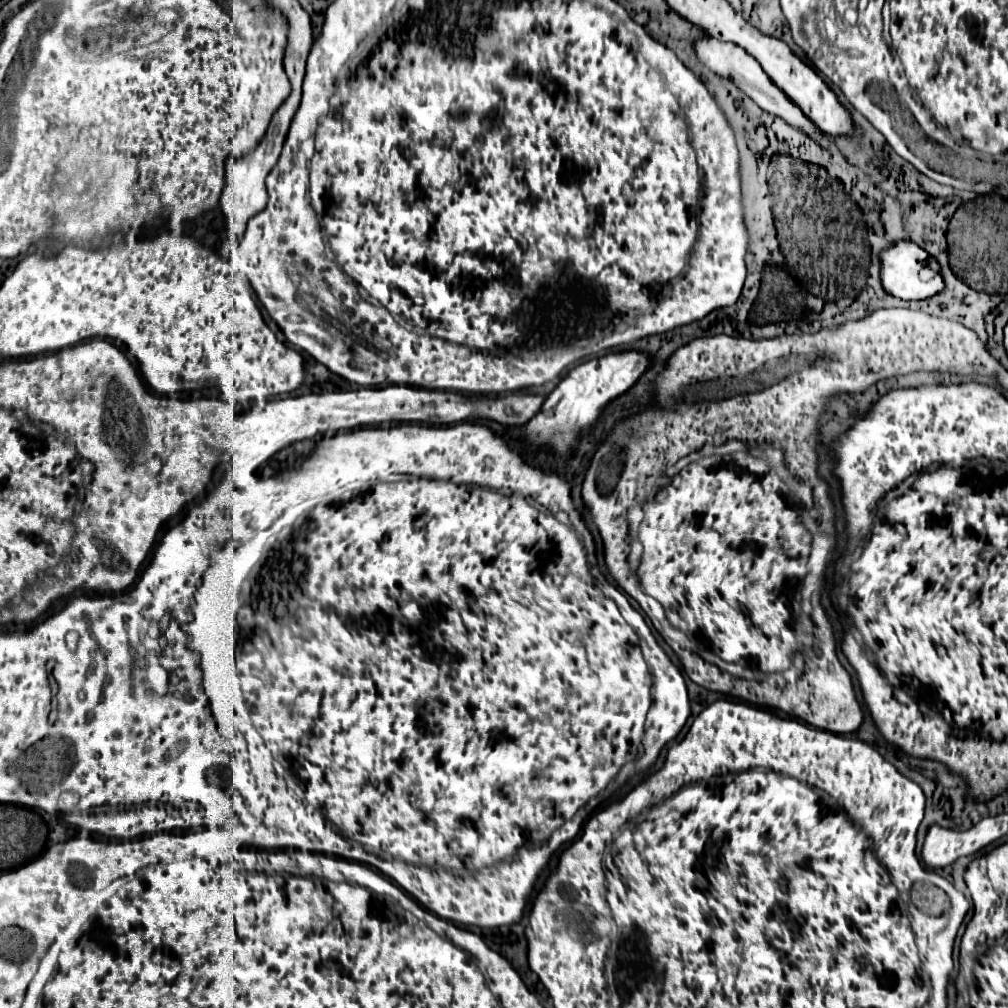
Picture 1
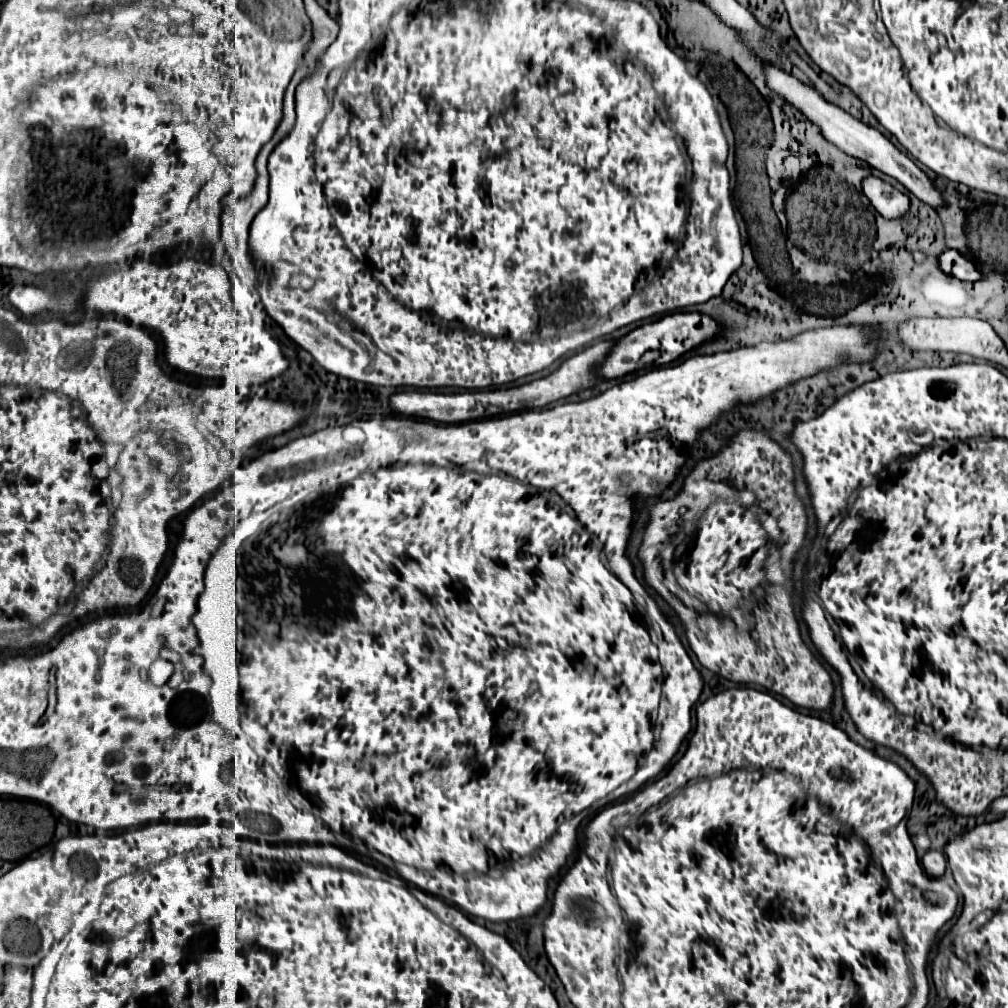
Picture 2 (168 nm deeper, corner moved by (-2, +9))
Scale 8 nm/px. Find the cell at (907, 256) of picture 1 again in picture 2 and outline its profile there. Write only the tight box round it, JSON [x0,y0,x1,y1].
[939,250,983,282]

